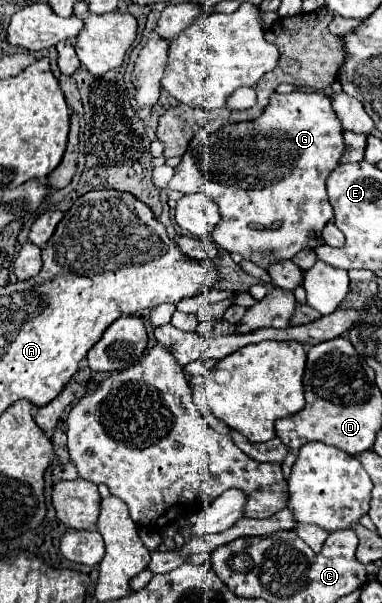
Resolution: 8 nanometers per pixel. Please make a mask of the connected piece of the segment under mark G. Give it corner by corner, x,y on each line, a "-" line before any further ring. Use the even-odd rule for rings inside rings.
294,91
288,95
274,93
270,97
270,105
264,109
258,121
254,119
246,123
226,125
218,133
200,133
184,153
168,187
182,193
202,191
204,195
212,197
220,207
220,225
216,225
212,233
216,245
230,253
240,253
246,261
252,261
262,269
268,269
270,265
276,265
282,259
292,259
302,249
316,249
318,245
324,245
322,229
332,219
332,205
328,203
326,181
340,163
344,149
346,147
342,137
342,125
326,93
322,91
-
266,204
270,205
272,217
282,219
282,227
252,229
250,217
246,217
244,208
261,208

